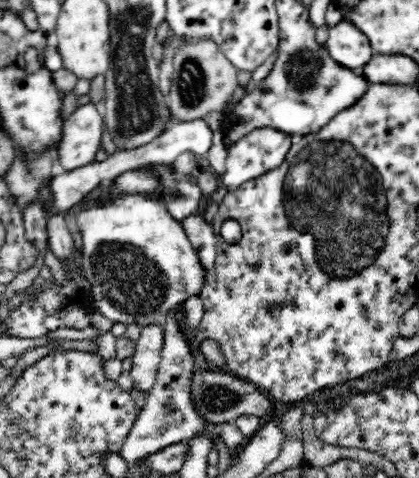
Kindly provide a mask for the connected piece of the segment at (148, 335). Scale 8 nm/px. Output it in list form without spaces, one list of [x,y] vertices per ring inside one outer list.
[[[156,323],[142,328],[140,337],[135,342],[134,354],[130,356],[130,377],[134,381],[131,392],[148,394],[153,387],[164,346],[164,331],[163,325]]]

